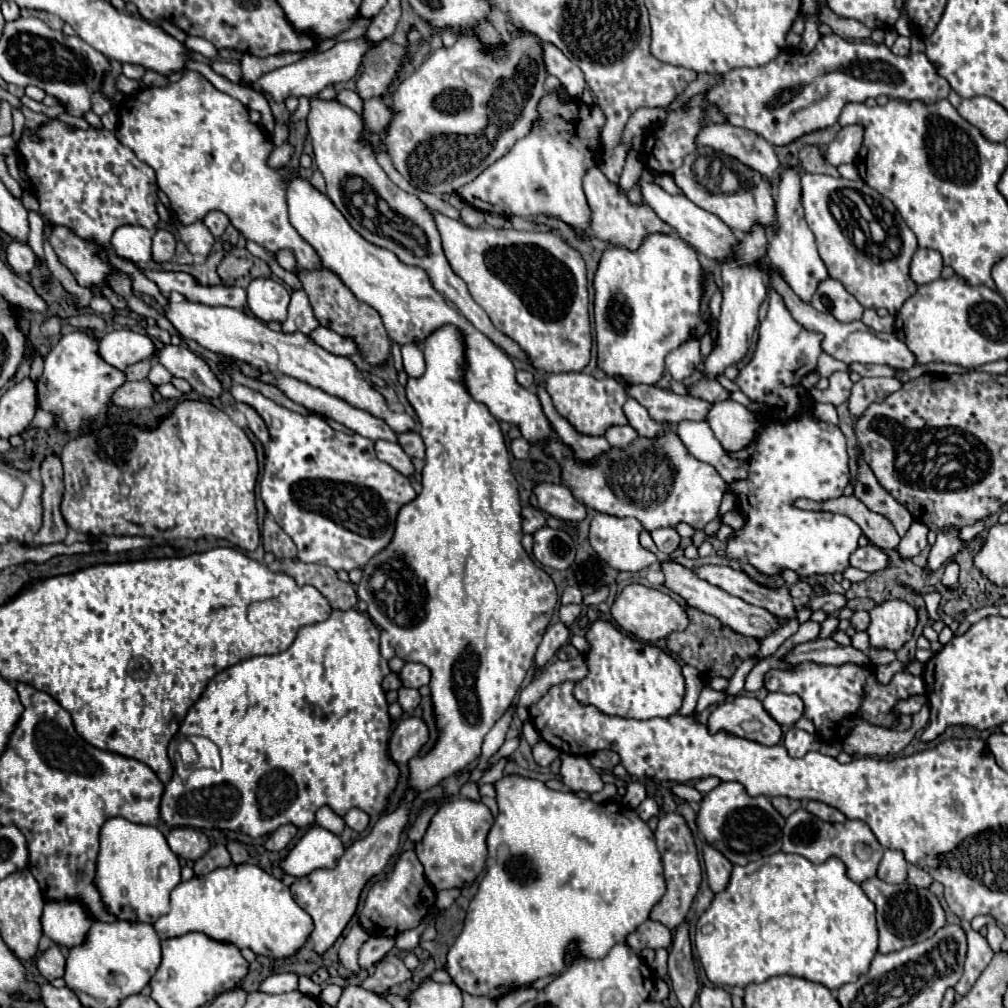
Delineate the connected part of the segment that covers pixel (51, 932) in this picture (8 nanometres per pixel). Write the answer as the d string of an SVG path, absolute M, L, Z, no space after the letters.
M49 901L43 909L43 933L61 947L83 943L93 919L77 901Z

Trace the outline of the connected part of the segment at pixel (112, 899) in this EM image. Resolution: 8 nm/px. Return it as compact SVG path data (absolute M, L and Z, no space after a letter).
M123 817L107 819L101 827L101 849L97 859L95 883L109 913L119 919L153 923L169 911L169 893L181 881L177 855L169 849L157 827L137 825Z

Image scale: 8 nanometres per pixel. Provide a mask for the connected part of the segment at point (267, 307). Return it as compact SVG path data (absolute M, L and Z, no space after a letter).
M253 279L247 287L247 303L253 315L261 321L283 323L287 319L289 291L273 279Z

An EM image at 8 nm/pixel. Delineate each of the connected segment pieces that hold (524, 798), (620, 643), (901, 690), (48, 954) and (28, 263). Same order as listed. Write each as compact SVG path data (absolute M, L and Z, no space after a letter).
M503 775L499 781L493 783L497 795L497 805L499 805L499 815L489 831L487 837L487 847L489 847L489 855L487 855L487 873L479 883L477 895L471 899L467 915L465 915L465 923L463 923L463 931L459 933L459 937L455 939L453 947L447 953L447 973L451 975L453 983L475 997L489 997L489 999L499 999L505 993L509 993L511 989L523 987L539 977L547 977L547 975L557 975L561 971L565 971L565 963L563 963L563 953L569 945L569 941L577 941L579 951L585 957L591 959L601 959L607 955L607 951L617 945L617 943L625 943L625 937L635 931L643 921L647 921L651 907L665 895L665 875L663 875L663 865L661 865L661 855L655 847L655 837L651 833L651 829L647 827L647 823L629 807L625 805L617 805L613 801L609 803L593 803L591 799L581 799L577 795L573 795L571 791L553 791L549 787L545 787L545 783L537 781L537 779L529 779L529 777L521 777L521 775Z
M595 619L585 639L589 641L585 653L587 675L579 679L573 689L573 697L581 705L593 705L605 715L623 719L671 717L679 711L685 699L685 677L681 665L667 651L635 639L605 619Z
M801 663L795 671L769 671L765 675L765 687L769 691L797 693L805 703L805 717L815 723L819 739L825 743L841 743L845 735L851 733L853 713L857 709L861 709L863 719L867 719L869 723L891 727L891 723L895 723L895 715L891 713L893 705L899 699L925 693L923 679L905 671L897 673L889 685L879 685L873 671L869 669L861 669L857 665L831 667L817 663Z
M51 945L47 951L43 951L37 957L35 963L37 963L39 973L47 981L53 981L57 977L63 977L63 971L65 971L65 953L61 953L61 949L57 945Z
M13 241L5 253L8 265L19 275L30 272L35 266L36 256L27 243Z

